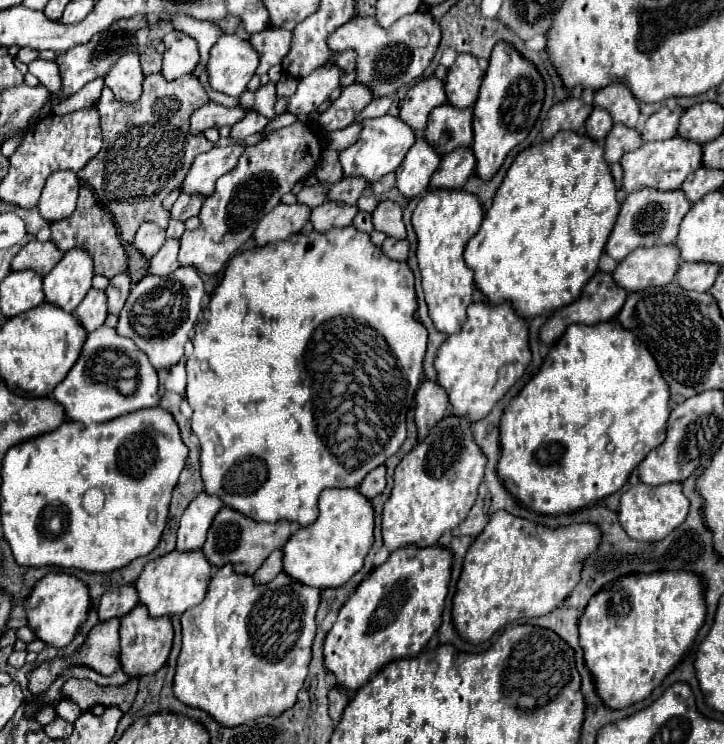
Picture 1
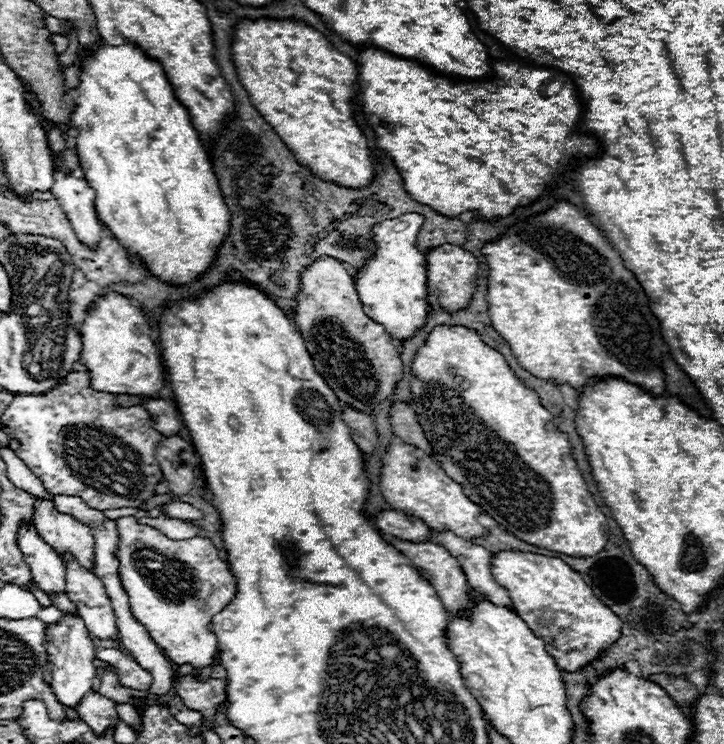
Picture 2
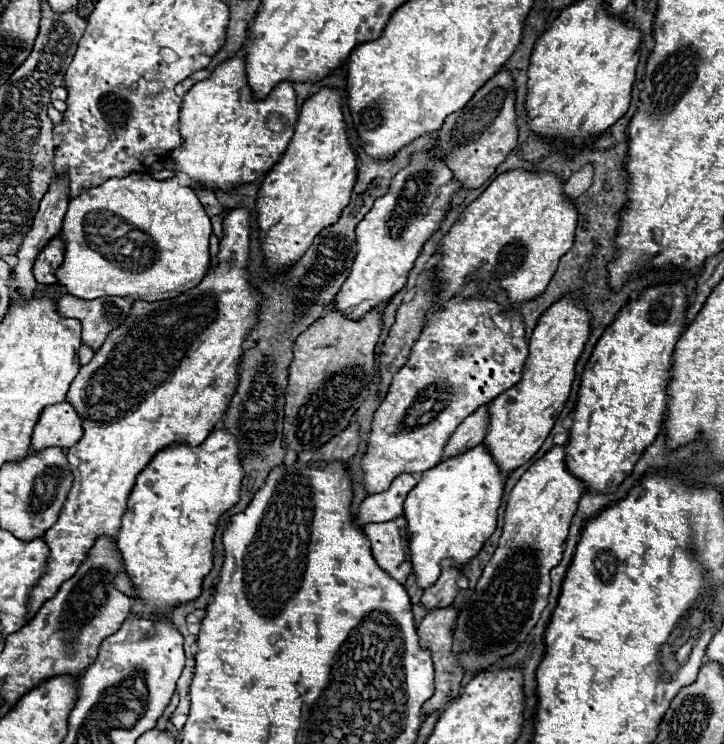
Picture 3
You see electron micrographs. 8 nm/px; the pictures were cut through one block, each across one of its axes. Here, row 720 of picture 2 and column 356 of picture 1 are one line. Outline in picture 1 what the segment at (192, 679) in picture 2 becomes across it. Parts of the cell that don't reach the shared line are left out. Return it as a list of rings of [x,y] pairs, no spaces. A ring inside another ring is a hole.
[[[324,202],[312,210],[310,222],[316,232],[324,234],[330,228],[346,228],[352,224],[358,208],[356,206],[338,206],[336,202]]]

